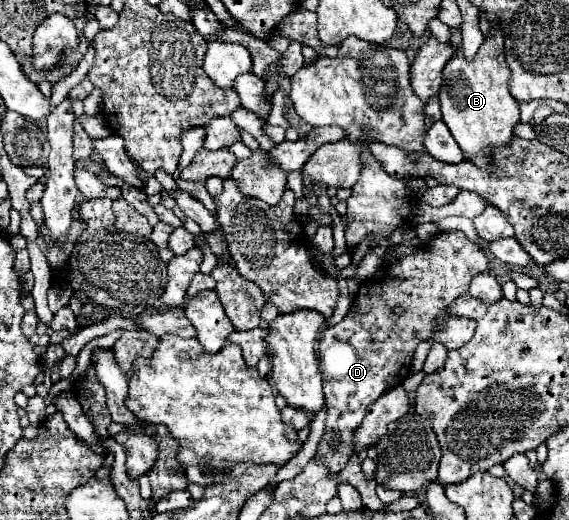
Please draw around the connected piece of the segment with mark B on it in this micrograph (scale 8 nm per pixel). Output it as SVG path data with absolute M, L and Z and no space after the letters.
M498 27L490 29L490 35L484 39L474 61L466 61L460 53L460 47L454 47L454 57L444 67L444 83L440 89L442 103L442 121L452 131L456 143L460 145L464 159L478 163L478 167L490 169L492 149L510 145L514 127L520 123L520 109L516 99L508 91L510 69L506 67L504 55L504 37Z

